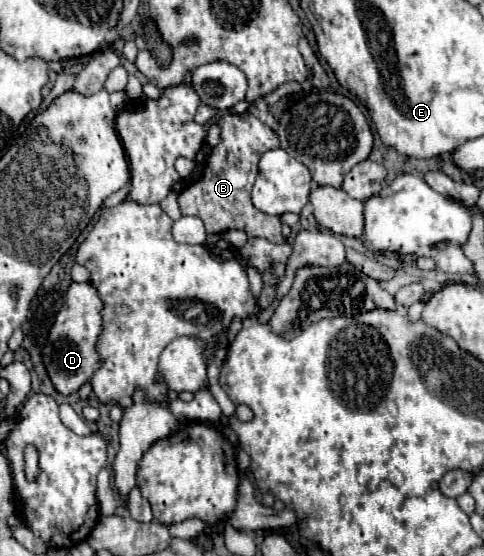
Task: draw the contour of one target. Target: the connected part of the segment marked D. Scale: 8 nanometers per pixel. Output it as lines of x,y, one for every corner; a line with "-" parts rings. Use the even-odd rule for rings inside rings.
72,283
66,293
66,307
68,309
60,309
50,329
50,335
48,335
50,345
44,347
42,361
46,365
46,371
56,391
62,395
72,395
86,381
90,381
90,377
100,365
94,345
96,345
96,339
100,335
100,325
102,325
102,317
100,317
102,301
90,283

